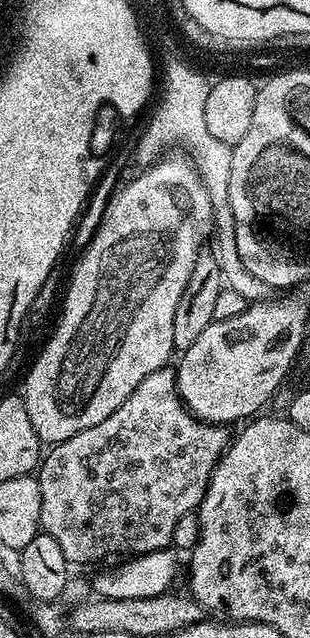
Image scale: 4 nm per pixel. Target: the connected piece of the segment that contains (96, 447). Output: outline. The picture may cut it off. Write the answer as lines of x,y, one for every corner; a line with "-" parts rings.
167,367
160,371
152,371
152,375
148,375
148,379
144,379
144,383
140,383
140,387
136,387
136,391
132,391
132,395
128,395
128,399
124,399
124,403
120,403
120,407
116,407
116,411
112,415
95,425
95,427
85,428
84,431
72,436
71,439
57,442
51,448
53,450
51,452
49,450
43,456
37,474
38,486
41,489
41,523
43,532
52,535
56,539
56,543
60,545
64,557
75,566
94,563
114,555
118,556
118,559
140,557
146,553
167,548
173,542
176,523
180,523
180,519
184,519
184,515
194,513
204,499
206,488
214,475
214,469
232,440
230,431
227,426
212,425
208,421
201,421
186,408
186,404
182,402
181,397
178,395
176,373
173,368

